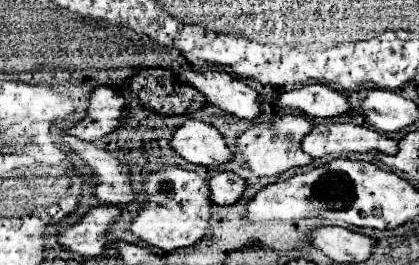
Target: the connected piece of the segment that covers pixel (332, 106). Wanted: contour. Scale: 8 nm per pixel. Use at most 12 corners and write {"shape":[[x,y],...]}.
{"shape":[[328,85],[280,91],[276,107],[308,117],[350,111],[344,95]]}

